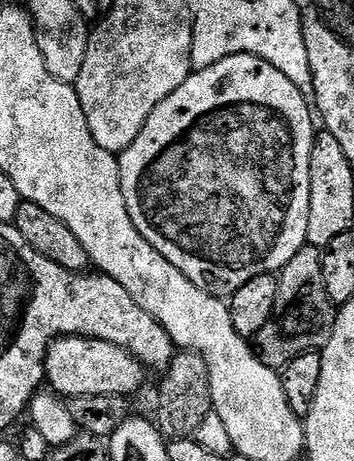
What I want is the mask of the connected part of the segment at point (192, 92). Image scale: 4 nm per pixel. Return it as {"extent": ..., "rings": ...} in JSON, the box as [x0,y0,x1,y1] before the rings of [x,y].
{"extent":[119,54,318,298],"rings":[[[238,54],[222,58],[222,62],[214,62],[214,66],[209,68],[193,71],[186,82],[182,82],[182,86],[178,86],[178,90],[174,90],[174,94],[163,100],[154,114],[150,114],[146,126],[142,126],[142,134],[134,138],[128,149],[119,153],[122,194],[126,198],[126,210],[130,210],[134,226],[142,238],[146,238],[146,242],[150,242],[150,246],[154,246],[154,250],[166,258],[166,262],[182,270],[182,274],[186,274],[186,278],[190,278],[198,290],[206,290],[212,296],[230,298],[239,288],[246,286],[250,278],[279,273],[286,262],[290,262],[290,258],[294,258],[294,254],[298,254],[298,250],[308,243],[310,154],[318,135],[317,125],[316,128],[312,125],[312,116],[314,120],[313,109],[302,90],[298,90],[298,86],[294,86],[294,82],[290,82],[282,70],[274,70],[270,62],[257,56]]]}

